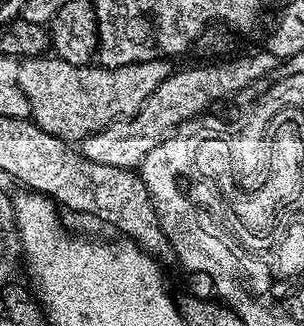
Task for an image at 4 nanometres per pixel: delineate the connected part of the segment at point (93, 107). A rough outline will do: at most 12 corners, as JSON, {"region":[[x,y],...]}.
{"region":[[22,59],[34,122],[75,144],[138,113],[173,73]]}

